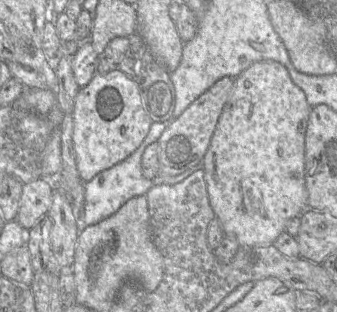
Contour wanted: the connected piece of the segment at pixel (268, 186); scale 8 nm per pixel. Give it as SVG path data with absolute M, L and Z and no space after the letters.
M276 61L254 63L234 79L233 90L203 158L203 170L215 216L225 236L234 237L240 247L273 244L286 231L289 220L308 208L305 135L311 108L287 69Z

